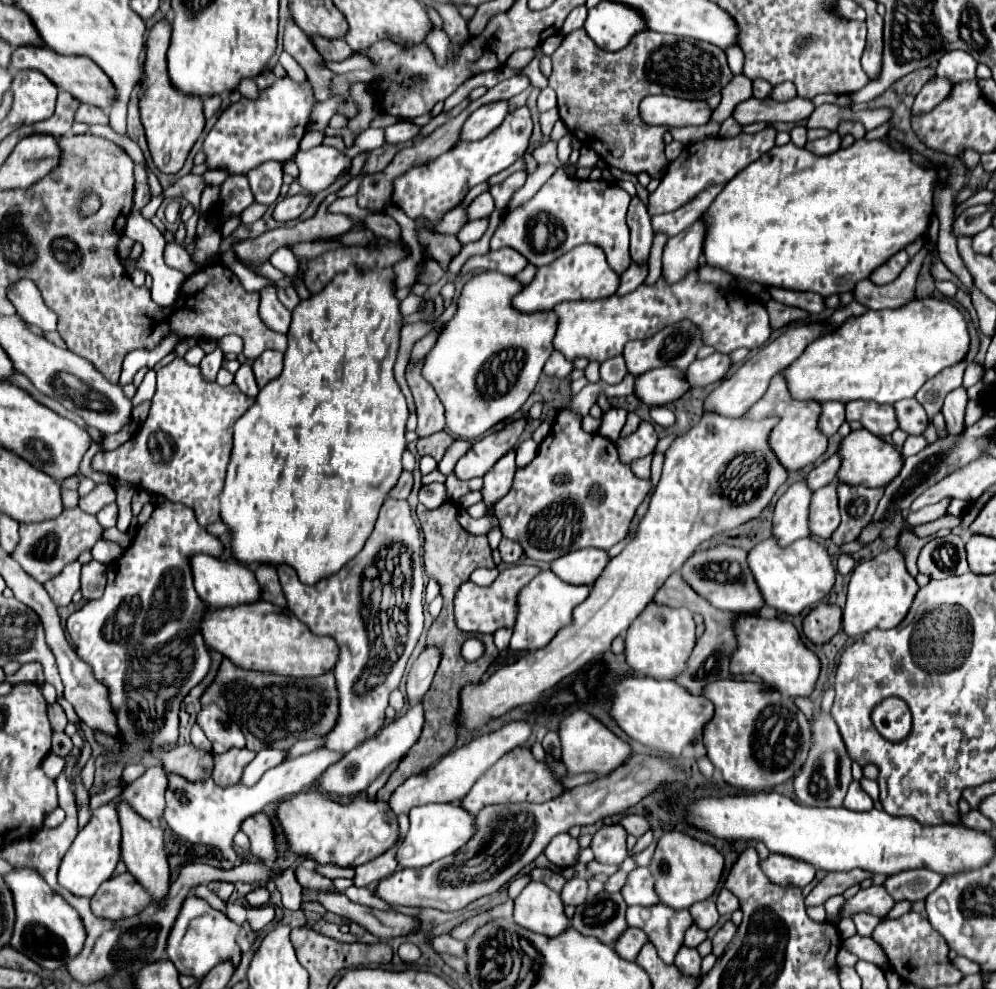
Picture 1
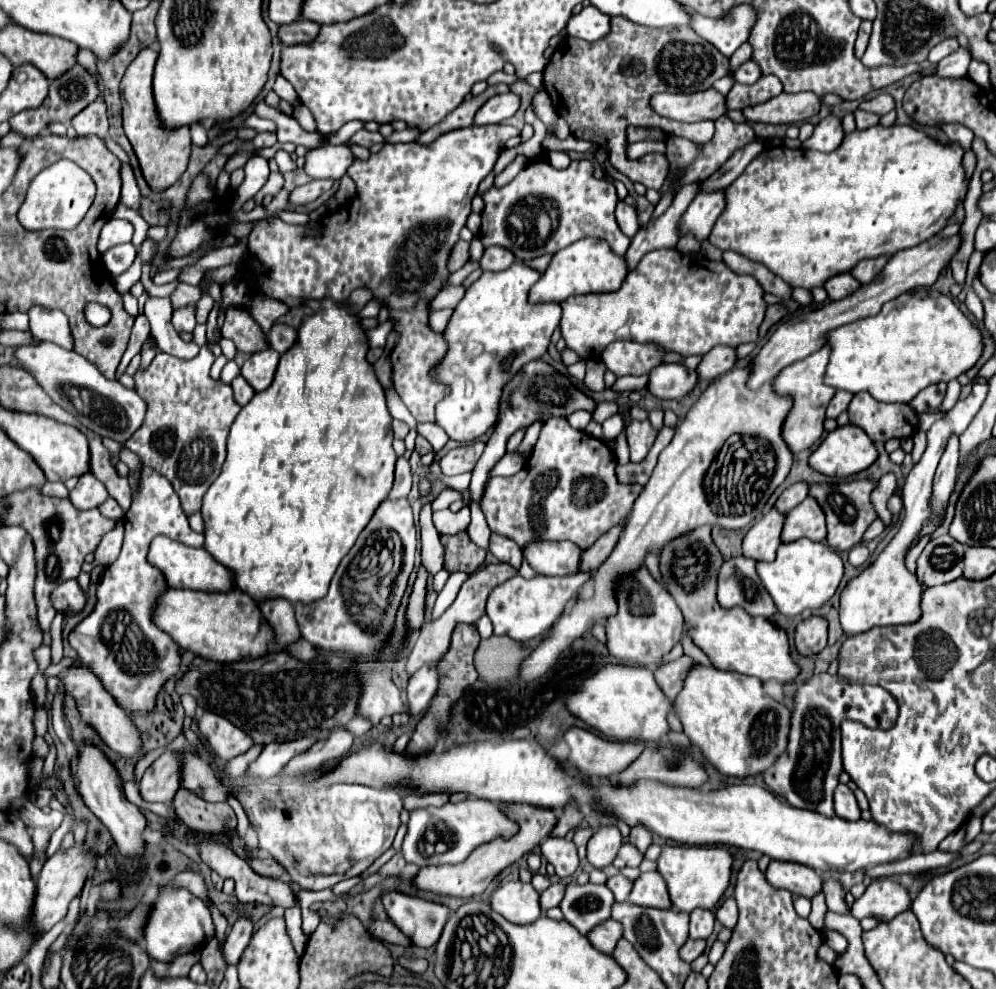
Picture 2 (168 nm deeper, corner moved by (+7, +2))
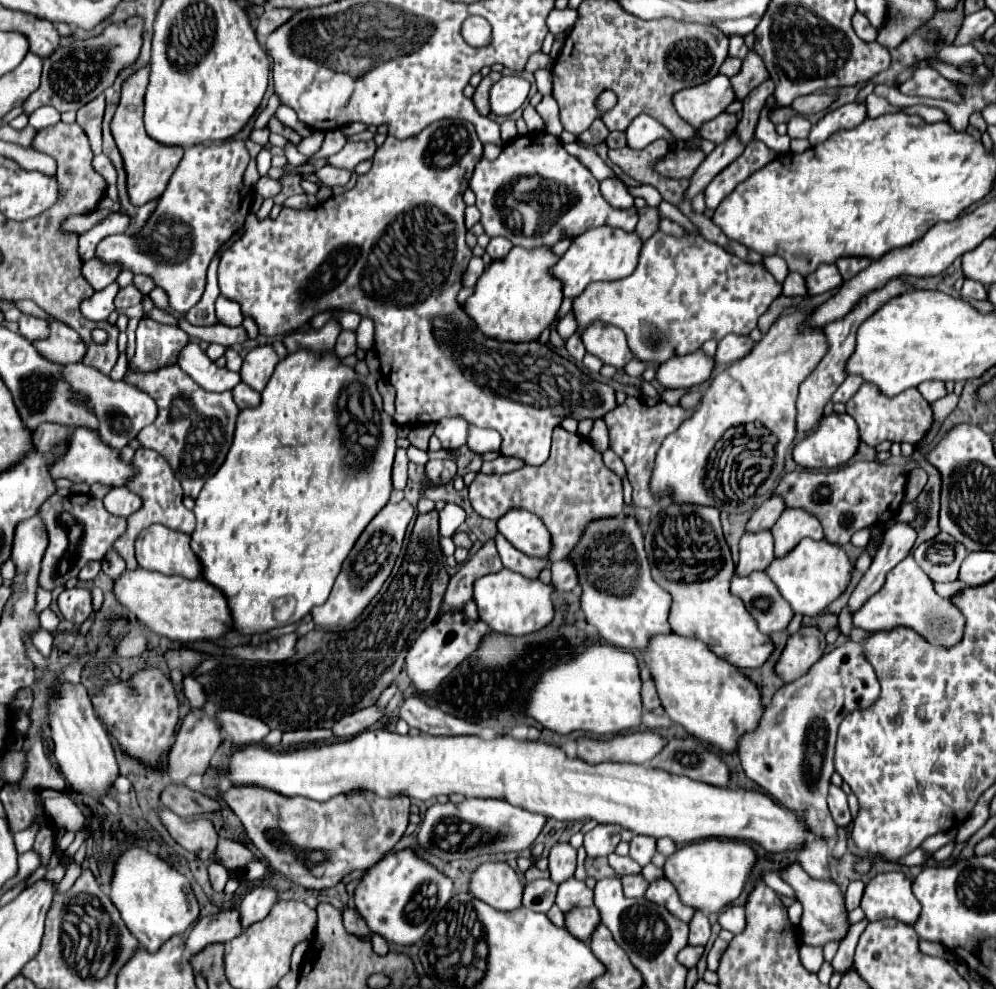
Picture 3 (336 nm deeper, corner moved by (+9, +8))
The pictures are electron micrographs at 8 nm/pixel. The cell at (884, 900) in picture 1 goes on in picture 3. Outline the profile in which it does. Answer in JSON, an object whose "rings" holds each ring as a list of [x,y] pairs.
{"rings":[[[885,872],[871,878],[861,908],[867,920],[893,918],[907,926],[915,926],[921,914],[921,904],[911,892],[911,880],[903,872]]]}

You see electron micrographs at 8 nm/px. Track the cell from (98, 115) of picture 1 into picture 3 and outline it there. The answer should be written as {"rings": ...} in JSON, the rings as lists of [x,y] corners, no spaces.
{"rings":[[[101,94],[77,112],[77,124],[85,130],[93,154],[101,154],[101,120],[105,110],[105,96]]]}

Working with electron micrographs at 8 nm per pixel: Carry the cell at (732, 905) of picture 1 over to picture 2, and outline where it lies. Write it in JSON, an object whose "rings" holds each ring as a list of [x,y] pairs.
{"rings":[[[725,898],[725,900],[721,902],[721,906],[715,910],[715,916],[717,916],[717,920],[719,920],[723,926],[733,928],[733,924],[735,924],[735,920],[737,920],[737,904],[735,904],[735,900],[733,900],[733,898]]]}

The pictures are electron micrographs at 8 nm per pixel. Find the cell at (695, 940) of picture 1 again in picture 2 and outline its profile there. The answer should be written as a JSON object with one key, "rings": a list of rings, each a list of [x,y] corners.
{"rings":[[[689,938],[683,946],[681,946],[681,958],[685,960],[685,962],[693,962],[701,952],[705,950],[705,940],[693,940],[693,938]]]}

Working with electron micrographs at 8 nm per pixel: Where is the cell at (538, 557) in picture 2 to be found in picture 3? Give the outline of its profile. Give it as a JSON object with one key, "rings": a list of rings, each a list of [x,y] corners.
{"rings":[[[511,508],[497,520],[497,530],[523,554],[537,558],[549,556],[551,550],[549,532],[545,530],[541,518],[537,518],[533,512]]]}

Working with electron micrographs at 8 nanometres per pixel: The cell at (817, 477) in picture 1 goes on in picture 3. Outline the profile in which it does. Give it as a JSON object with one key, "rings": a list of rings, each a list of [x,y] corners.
{"rings":[[[769,498],[769,500],[763,502],[759,508],[753,510],[749,522],[745,524],[745,532],[771,530],[783,510],[785,510],[785,504],[781,502],[781,498]]]}

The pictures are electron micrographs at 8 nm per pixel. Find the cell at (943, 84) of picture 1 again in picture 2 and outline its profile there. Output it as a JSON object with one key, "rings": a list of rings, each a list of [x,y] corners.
{"rings":[[[959,48],[955,54],[943,58],[935,66],[935,76],[941,76],[941,78],[963,78],[963,76],[967,76],[969,62],[971,62],[969,52],[965,48]]]}

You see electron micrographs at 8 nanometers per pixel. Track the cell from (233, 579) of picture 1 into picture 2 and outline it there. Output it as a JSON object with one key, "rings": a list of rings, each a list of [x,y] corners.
{"rings":[[[157,536],[149,548],[149,560],[167,576],[171,588],[189,588],[201,592],[229,592],[235,588],[235,574],[227,566],[219,564],[205,548],[191,548]]]}

